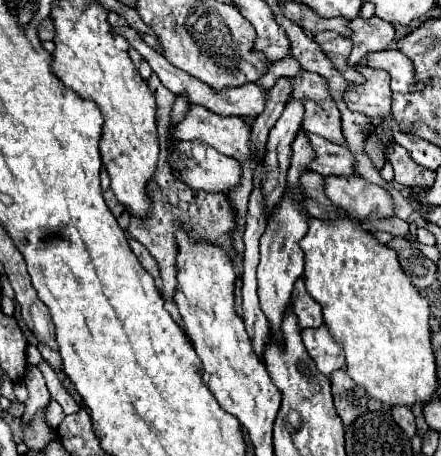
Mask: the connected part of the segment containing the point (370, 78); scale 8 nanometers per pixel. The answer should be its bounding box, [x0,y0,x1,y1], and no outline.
[345,64,391,118]

